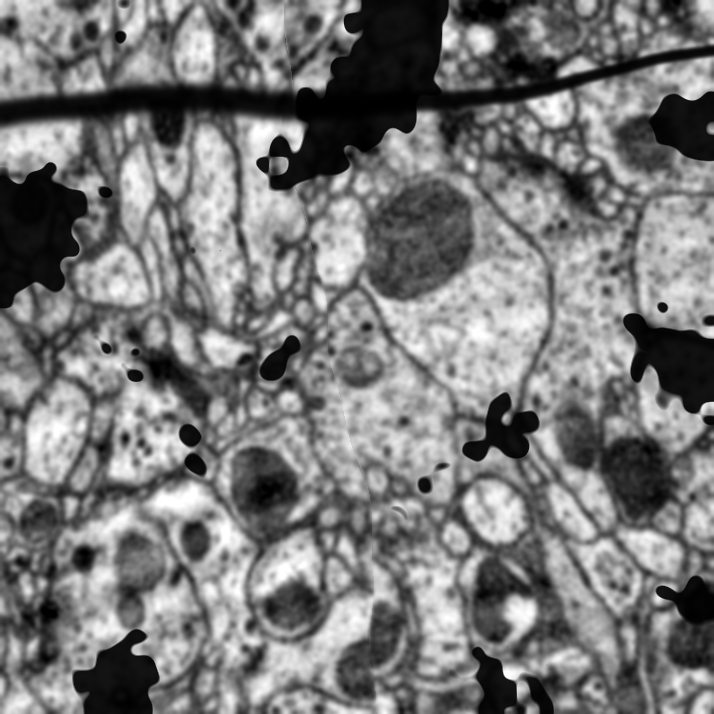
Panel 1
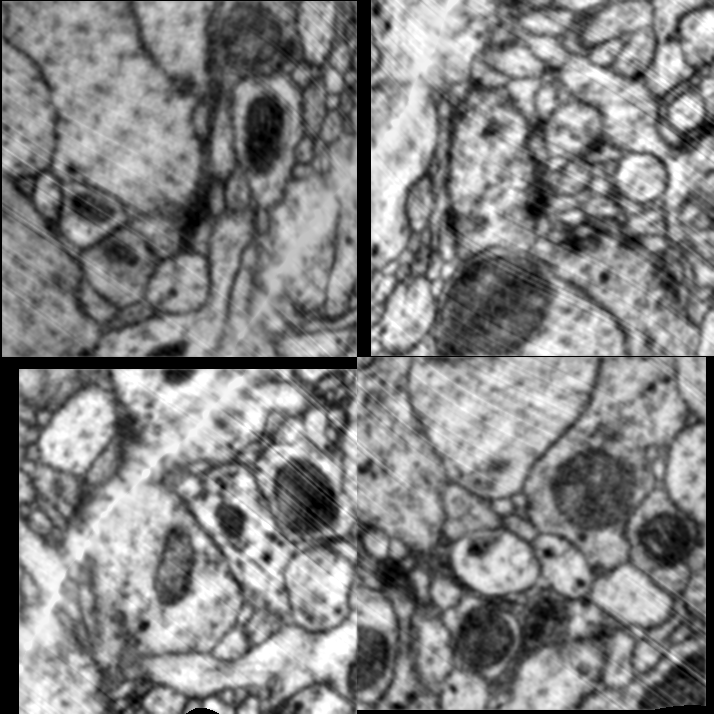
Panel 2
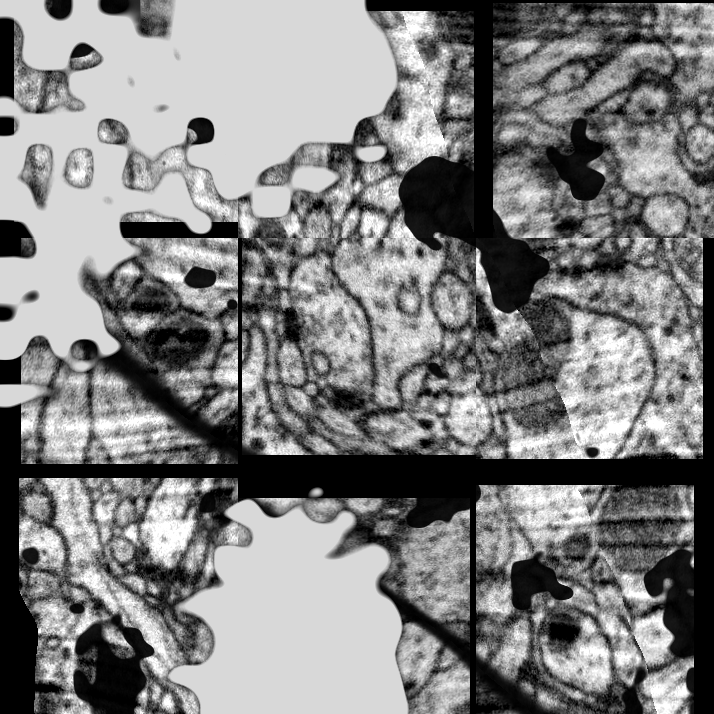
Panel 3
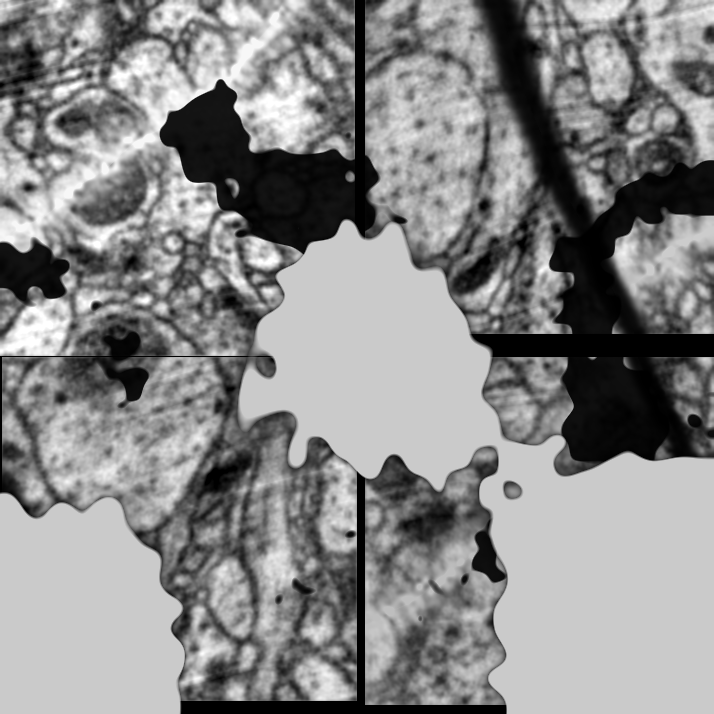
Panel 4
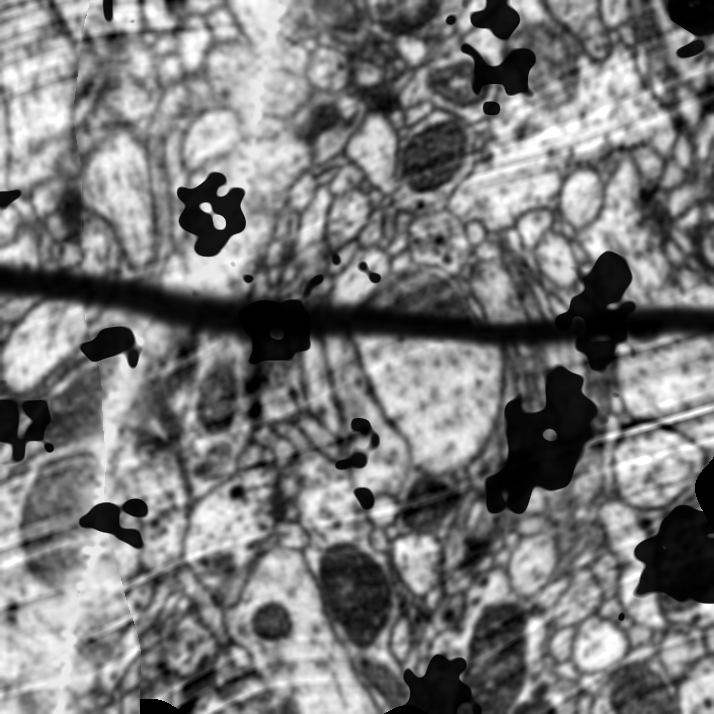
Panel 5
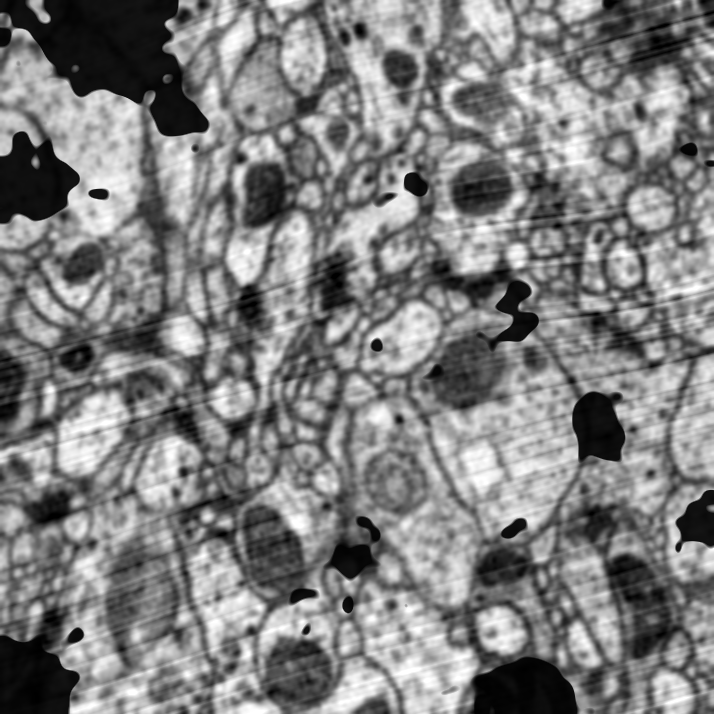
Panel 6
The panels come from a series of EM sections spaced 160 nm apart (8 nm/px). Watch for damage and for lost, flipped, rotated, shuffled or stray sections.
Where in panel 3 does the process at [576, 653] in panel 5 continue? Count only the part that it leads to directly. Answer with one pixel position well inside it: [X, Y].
[662, 638]

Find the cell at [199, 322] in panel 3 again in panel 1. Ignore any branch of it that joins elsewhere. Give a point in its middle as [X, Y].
[56, 297]

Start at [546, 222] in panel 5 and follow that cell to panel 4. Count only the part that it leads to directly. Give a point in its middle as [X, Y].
[224, 250]

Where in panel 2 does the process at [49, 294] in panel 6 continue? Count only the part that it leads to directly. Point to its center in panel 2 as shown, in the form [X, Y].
[48, 196]

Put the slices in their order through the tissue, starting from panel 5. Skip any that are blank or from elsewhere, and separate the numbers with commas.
5, 4, 6, 1, 2, 3

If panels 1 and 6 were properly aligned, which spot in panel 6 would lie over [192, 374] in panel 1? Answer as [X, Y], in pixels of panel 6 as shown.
[221, 420]

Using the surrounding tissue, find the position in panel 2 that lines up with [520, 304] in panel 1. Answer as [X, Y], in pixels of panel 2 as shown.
[550, 381]

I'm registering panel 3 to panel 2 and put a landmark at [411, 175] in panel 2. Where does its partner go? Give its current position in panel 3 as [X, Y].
[425, 271]

